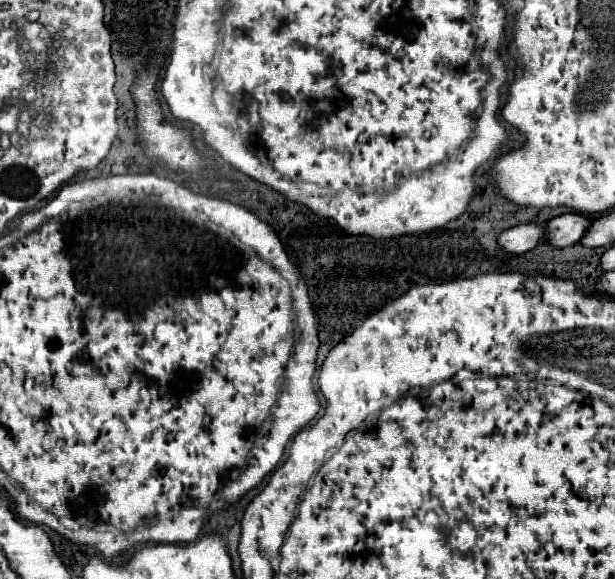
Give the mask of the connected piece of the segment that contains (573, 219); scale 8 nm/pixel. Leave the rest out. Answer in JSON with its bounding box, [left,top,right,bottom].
[547,214,593,246]

